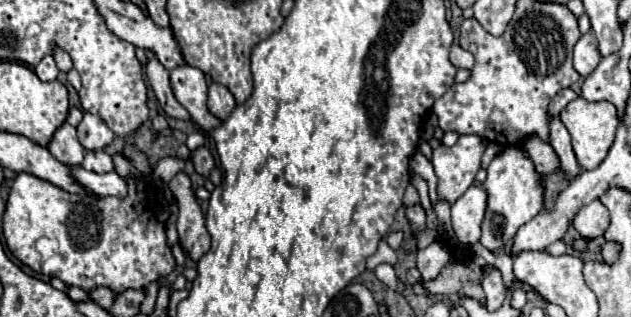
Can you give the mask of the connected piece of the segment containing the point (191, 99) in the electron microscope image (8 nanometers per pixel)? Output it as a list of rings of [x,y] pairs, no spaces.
[[[181,65],[171,71],[171,87],[177,101],[189,111],[191,119],[203,129],[213,129],[221,125],[207,109],[207,81],[201,69],[191,65]]]

